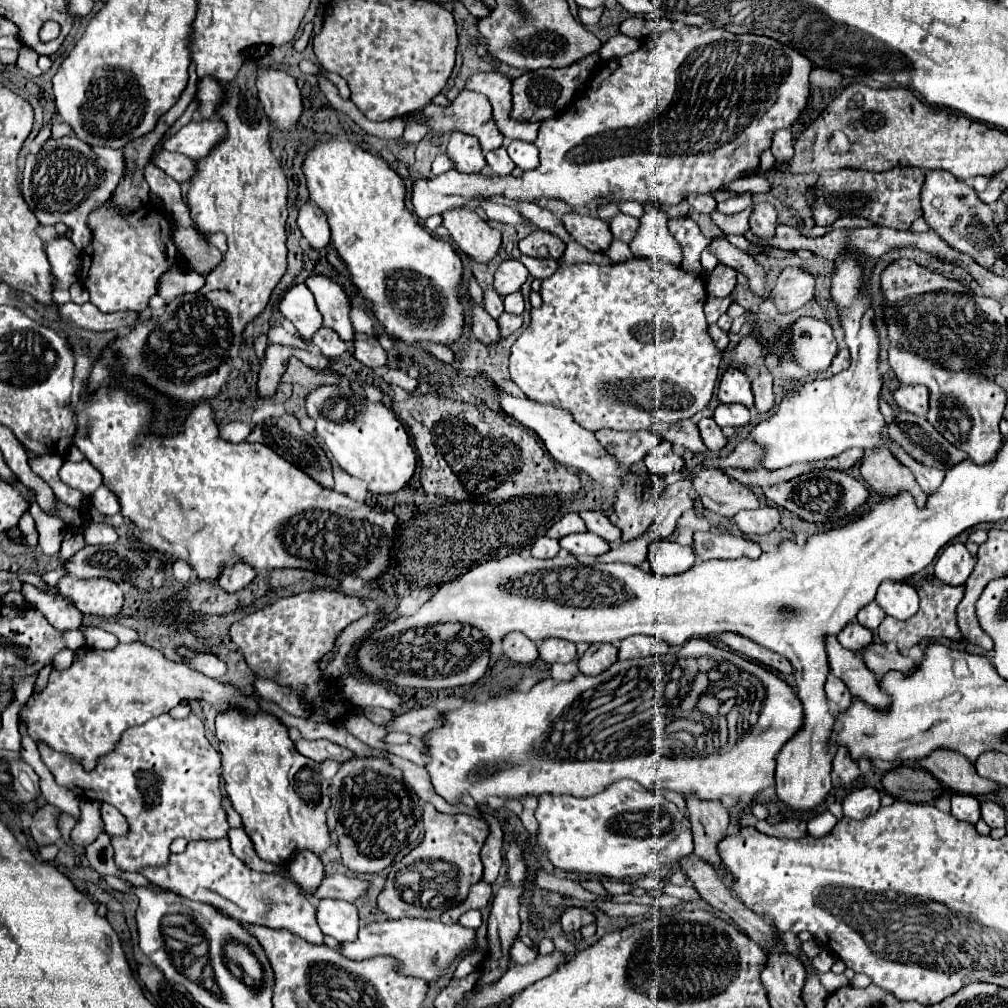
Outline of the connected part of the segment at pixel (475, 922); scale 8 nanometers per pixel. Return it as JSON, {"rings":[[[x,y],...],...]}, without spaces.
{"rings":[[[470,910],[460,917],[460,923],[472,929],[478,929],[482,923],[482,913],[479,910]]]}

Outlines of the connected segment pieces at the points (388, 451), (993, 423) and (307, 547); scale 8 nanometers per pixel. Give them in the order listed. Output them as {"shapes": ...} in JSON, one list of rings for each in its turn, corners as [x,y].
{"shapes":[[[[336,385],[316,387],[306,397],[308,415],[318,421],[316,433],[324,439],[334,461],[352,477],[366,483],[374,495],[400,491],[416,471],[416,453],[408,441],[404,425],[382,403],[370,401],[360,385],[346,389]]],[[[890,345],[888,361],[896,377],[902,383],[922,383],[930,389],[930,411],[926,419],[958,449],[966,451],[970,459],[978,465],[994,461],[998,449],[1002,449],[1002,433],[998,423],[1002,421],[1002,411],[1006,405],[1006,393],[996,383],[990,383],[982,375],[972,373],[948,373],[946,369],[934,365],[930,359],[922,359],[908,351]]],[[[102,387],[98,389],[94,395],[86,397],[86,391],[82,389],[82,397],[80,403],[76,407],[76,423],[78,423],[78,433],[74,437],[74,445],[86,455],[86,459],[102,473],[104,477],[104,485],[118,497],[120,507],[122,507],[122,515],[124,519],[132,521],[132,525],[138,529],[138,541],[148,545],[150,549],[158,551],[158,553],[184,553],[184,561],[188,561],[192,565],[192,569],[198,573],[200,581],[210,583],[212,579],[218,579],[222,573],[222,565],[234,565],[234,561],[246,561],[248,565],[254,565],[254,569],[308,569],[308,571],[316,571],[320,575],[340,575],[342,579],[346,575],[356,575],[360,577],[364,583],[372,583],[378,577],[382,577],[388,567],[390,567],[390,549],[392,549],[392,541],[394,541],[394,527],[398,517],[392,511],[382,511],[382,509],[374,509],[366,503],[358,503],[354,499],[350,499],[344,493],[336,493],[334,489],[326,489],[320,487],[310,475],[302,473],[298,467],[290,465],[286,459],[282,459],[278,453],[274,453],[270,447],[262,445],[262,443],[238,443],[232,445],[228,441],[220,441],[218,439],[218,427],[214,423],[214,415],[210,409],[210,403],[198,403],[186,417],[184,427],[176,433],[176,435],[148,435],[148,425],[146,421],[150,419],[152,411],[148,409],[148,405],[140,399],[134,397],[136,403],[128,401],[128,393],[122,389],[108,389]]]]}

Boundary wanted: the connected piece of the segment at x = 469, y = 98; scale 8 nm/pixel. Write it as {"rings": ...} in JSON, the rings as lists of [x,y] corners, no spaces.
{"rings":[[[460,91],[460,95],[448,105],[448,107],[440,107],[440,105],[428,105],[426,109],[422,109],[424,115],[424,123],[430,129],[430,135],[434,137],[442,137],[442,135],[450,135],[454,131],[472,135],[480,141],[480,147],[484,153],[498,149],[502,145],[502,135],[498,133],[494,121],[492,121],[492,107],[488,103],[488,99],[480,93],[472,93],[472,91]]]}

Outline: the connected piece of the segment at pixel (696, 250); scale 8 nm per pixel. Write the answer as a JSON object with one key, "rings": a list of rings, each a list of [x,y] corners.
{"rings":[[[684,217],[684,219],[670,219],[670,233],[676,237],[676,241],[682,245],[682,269],[688,273],[702,275],[702,265],[700,265],[700,253],[706,249],[711,238],[704,237],[698,229],[698,225]]]}

